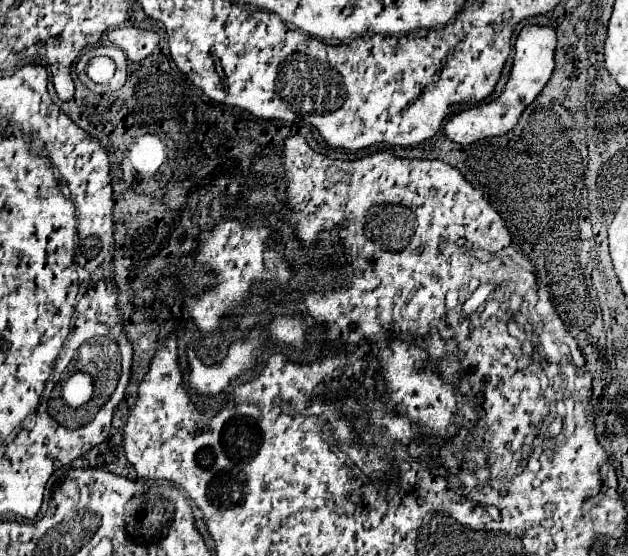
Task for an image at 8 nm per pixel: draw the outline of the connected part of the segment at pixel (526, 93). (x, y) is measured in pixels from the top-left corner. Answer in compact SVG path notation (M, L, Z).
M526 25L516 39L514 63L512 63L512 71L510 71L510 77L506 81L504 91L490 103L470 107L470 109L464 109L462 113L454 115L446 123L444 133L454 143L466 145L466 143L474 143L474 141L480 141L486 137L504 135L506 131L510 131L518 123L518 117L522 115L526 105L530 105L534 101L534 97L542 91L546 81L550 79L552 69L554 69L554 47L556 47L556 33L552 27Z

